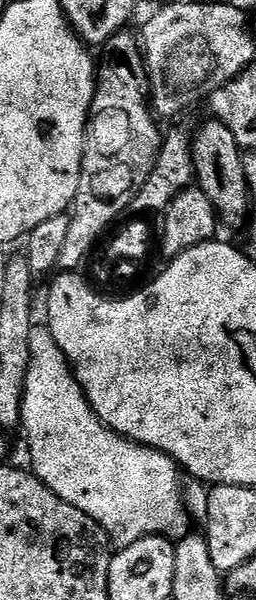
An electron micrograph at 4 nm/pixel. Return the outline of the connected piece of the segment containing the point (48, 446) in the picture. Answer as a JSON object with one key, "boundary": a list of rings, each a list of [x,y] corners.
{"boundary":[[[35,326],[32,330],[32,358],[30,359],[30,373],[26,379],[26,394],[22,398],[22,423],[21,427],[26,428],[26,440],[30,443],[30,464],[33,475],[37,476],[40,482],[44,482],[44,486],[48,486],[48,490],[52,490],[60,498],[64,498],[64,502],[68,502],[72,506],[76,506],[76,510],[80,510],[84,514],[88,514],[106,531],[111,541],[115,545],[125,546],[136,542],[145,536],[166,536],[170,534],[173,528],[178,528],[185,518],[186,512],[182,509],[182,480],[180,469],[175,464],[174,459],[166,456],[160,450],[149,448],[143,444],[138,444],[134,440],[128,440],[119,432],[112,431],[101,418],[94,412],[94,407],[90,405],[90,397],[86,395],[85,387],[81,380],[74,374],[66,355],[60,350],[60,346],[56,342],[54,335],[50,333],[49,327]]]}

